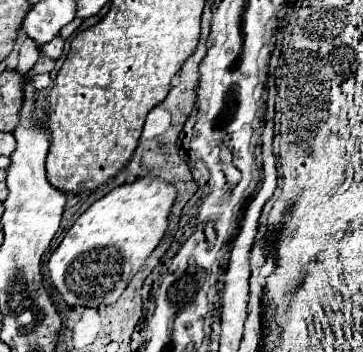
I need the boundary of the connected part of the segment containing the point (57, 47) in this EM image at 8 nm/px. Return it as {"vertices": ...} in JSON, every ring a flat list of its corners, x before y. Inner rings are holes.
{"vertices":[[55,39,55,41,47,43,47,47,41,49,41,55,43,55,43,57,49,57,49,59,53,59,53,61,57,61,57,59,61,57,61,53,63,53,63,45,65,45,63,39]]}

